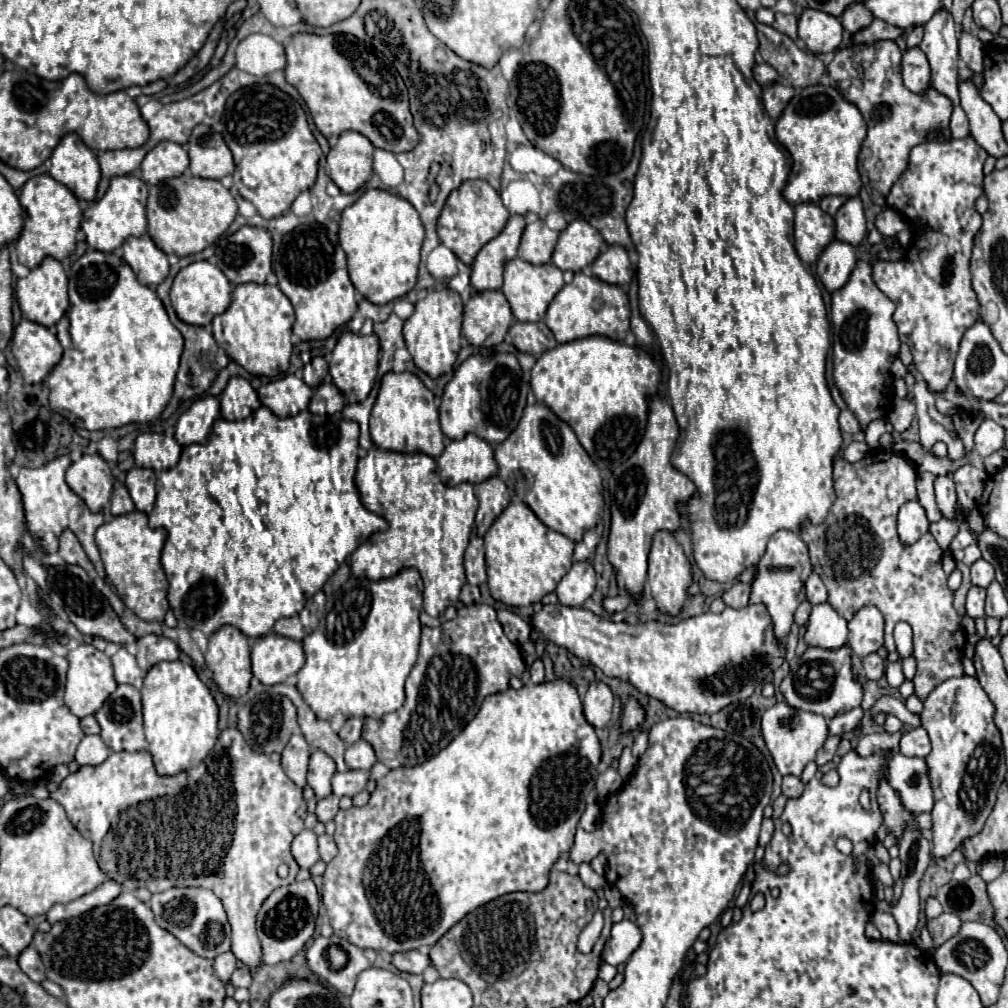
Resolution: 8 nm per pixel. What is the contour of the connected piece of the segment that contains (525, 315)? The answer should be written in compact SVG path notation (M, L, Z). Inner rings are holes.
M518 257L510 259L504 269L504 285L502 293L506 295L512 313L518 321L542 321L544 313L554 299L554 295L564 287L562 271L554 263L544 263L544 265L534 265L528 261L522 261Z

